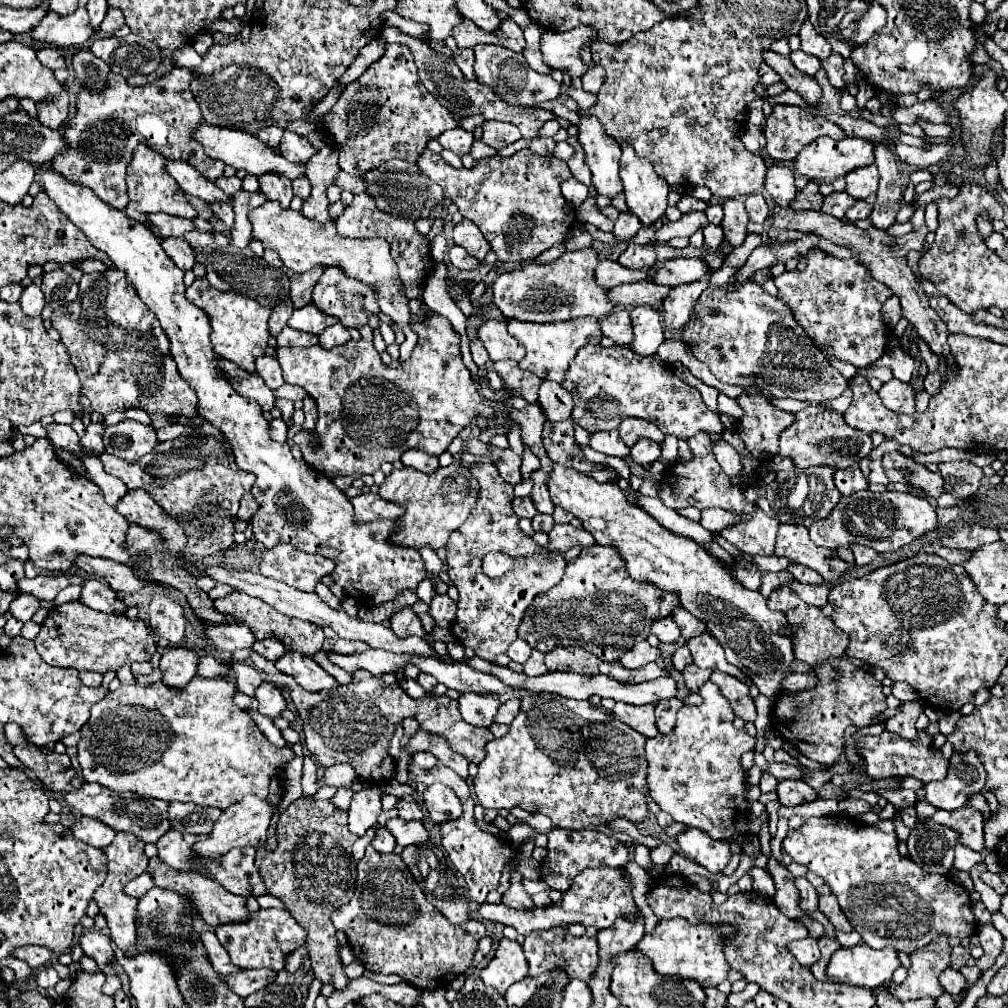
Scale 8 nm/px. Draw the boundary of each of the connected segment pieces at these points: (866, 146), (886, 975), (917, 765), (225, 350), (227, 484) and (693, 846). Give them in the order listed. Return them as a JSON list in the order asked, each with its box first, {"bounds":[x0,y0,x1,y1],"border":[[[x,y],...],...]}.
[{"bounds":[795,136,873,182],"border":[[[821,136],[803,148],[795,162],[795,170],[811,180],[831,182],[847,172],[873,164],[873,144],[865,138],[843,138],[839,142]]]},{"bounds":[827,942,901,988],"border":[[[865,942],[851,948],[839,948],[833,952],[827,964],[827,976],[837,978],[851,986],[875,988],[891,980],[891,974],[901,966],[897,950],[885,946],[875,950]]]},{"bounds":[859,730,947,782],"border":[[[923,730],[919,732],[917,742],[903,740],[901,736],[889,736],[889,732],[883,732],[879,736],[865,736],[859,740],[859,754],[871,778],[899,774],[899,776],[915,776],[923,782],[931,782],[931,780],[943,780],[943,776],[947,776],[947,762],[941,758],[939,750],[931,748],[931,736],[925,734]]]},{"bounds":[185,278,271,372],"border":[[[195,278],[195,282],[187,288],[185,296],[189,302],[199,306],[209,316],[213,328],[211,332],[213,350],[221,358],[237,364],[239,368],[247,372],[255,372],[255,360],[263,356],[267,348],[267,340],[269,340],[267,320],[271,316],[271,308],[261,306],[247,296],[239,296],[233,292],[219,292],[207,284],[207,278]]]},{"bounds":[101,436,255,532],"border":[[[199,436],[199,438],[175,438],[167,442],[159,442],[151,454],[127,462],[119,460],[111,454],[101,454],[105,472],[111,476],[117,476],[125,482],[129,490],[145,490],[151,494],[151,498],[165,508],[169,516],[185,516],[185,514],[199,514],[201,510],[213,510],[215,506],[221,506],[229,512],[233,518],[233,526],[237,532],[245,532],[247,522],[235,520],[239,510],[239,500],[245,492],[251,490],[251,484],[255,476],[249,472],[243,472],[233,462],[231,452],[225,448],[225,438],[219,436]]]},{"bounds":[677,828,731,872],"border":[[[687,828],[685,832],[677,834],[677,844],[683,850],[685,858],[695,860],[697,864],[705,866],[709,872],[723,872],[727,866],[731,850],[729,842],[723,840],[713,840],[711,836],[703,834],[703,830]]]}]

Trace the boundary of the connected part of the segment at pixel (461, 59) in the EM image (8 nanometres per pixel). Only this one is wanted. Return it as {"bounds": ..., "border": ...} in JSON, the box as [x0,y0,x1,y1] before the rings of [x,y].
{"bounds":[453,50,473,80],"border":[[[461,50],[459,54],[455,54],[453,56],[455,58],[455,62],[457,62],[457,66],[461,68],[461,72],[469,78],[469,80],[473,80],[473,50]]]}

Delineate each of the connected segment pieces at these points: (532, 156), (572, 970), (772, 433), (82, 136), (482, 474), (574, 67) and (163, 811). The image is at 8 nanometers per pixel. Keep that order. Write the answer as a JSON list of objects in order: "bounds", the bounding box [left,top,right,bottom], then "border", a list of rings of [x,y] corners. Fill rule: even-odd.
[{"bounds":[417,148,575,262],"border":[[[425,148],[417,166],[433,182],[445,190],[445,198],[451,198],[463,218],[477,224],[491,250],[503,262],[525,262],[537,258],[541,252],[567,238],[567,232],[575,224],[575,212],[561,194],[559,184],[571,178],[567,162],[555,156],[539,156],[529,148],[515,152],[511,158],[491,156],[473,164],[473,168],[451,168],[439,154]]]},{"bounds":[523,930,599,980],"border":[[[549,930],[549,932],[531,932],[525,936],[523,952],[529,964],[529,976],[539,976],[543,972],[553,972],[555,968],[563,968],[569,978],[591,980],[595,976],[595,968],[599,966],[599,946],[593,938],[575,938],[565,930]]]},{"bounds":[733,394,795,490],"border":[[[739,394],[735,400],[745,410],[745,416],[737,420],[737,434],[741,436],[745,448],[749,450],[749,456],[741,456],[743,474],[739,478],[733,478],[733,484],[737,488],[745,490],[747,486],[751,486],[749,482],[757,480],[759,462],[763,460],[763,456],[777,456],[779,454],[779,434],[781,434],[781,430],[785,430],[787,426],[791,426],[795,422],[795,414],[779,410],[769,400],[765,400],[765,396],[761,396],[761,394]]]},{"bounds":[51,68,225,210],"border":[[[175,68],[159,80],[139,88],[131,88],[123,76],[109,72],[107,82],[99,92],[89,88],[79,90],[75,104],[77,112],[61,130],[63,140],[67,140],[67,150],[53,158],[51,168],[67,176],[67,180],[91,188],[103,202],[117,210],[125,210],[129,202],[125,176],[137,144],[145,144],[169,160],[183,160],[199,170],[207,180],[215,182],[223,176],[225,164],[209,158],[193,138],[203,116],[191,96],[189,82],[191,70],[187,68]]]},{"bounds":[447,464,567,662],"border":[[[475,464],[471,474],[479,480],[479,500],[471,510],[471,516],[447,542],[447,574],[459,588],[457,618],[451,632],[463,648],[473,648],[479,658],[493,662],[497,654],[507,652],[515,642],[517,628],[527,606],[539,592],[547,592],[561,580],[567,562],[561,554],[545,552],[543,546],[521,532],[517,526],[519,518],[511,508],[513,486],[499,476],[493,464]],[[491,550],[505,552],[515,558],[515,566],[501,578],[489,578],[481,572],[483,556]]]},{"bounds":[541,26,599,78],"border":[[[577,26],[569,32],[551,32],[547,30],[541,36],[541,52],[545,64],[551,68],[567,70],[571,78],[581,78],[587,66],[581,60],[581,48],[591,46],[599,40],[597,30],[591,26]]]},{"bounds":[65,784,171,842],"border":[[[83,784],[79,790],[69,792],[65,800],[77,814],[97,818],[103,824],[115,828],[117,832],[119,830],[131,832],[139,836],[139,840],[143,842],[157,842],[167,830],[171,830],[169,816],[167,816],[169,804],[163,800],[151,800],[151,798],[143,800],[143,796],[135,796],[133,792],[123,792],[123,794],[107,792],[107,788],[99,788],[99,784]]]}]

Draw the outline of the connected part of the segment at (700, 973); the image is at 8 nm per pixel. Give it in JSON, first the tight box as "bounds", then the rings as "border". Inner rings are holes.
{"bounds":[635,918,737,988],"border":[[[673,918],[659,922],[653,934],[643,936],[643,940],[635,948],[645,956],[651,956],[655,972],[665,976],[679,976],[685,980],[697,980],[703,988],[709,988],[709,986],[719,986],[721,982],[727,980],[731,966],[723,954],[723,940],[735,934],[737,930],[727,922],[715,926],[711,924],[693,926],[683,918]]]}

